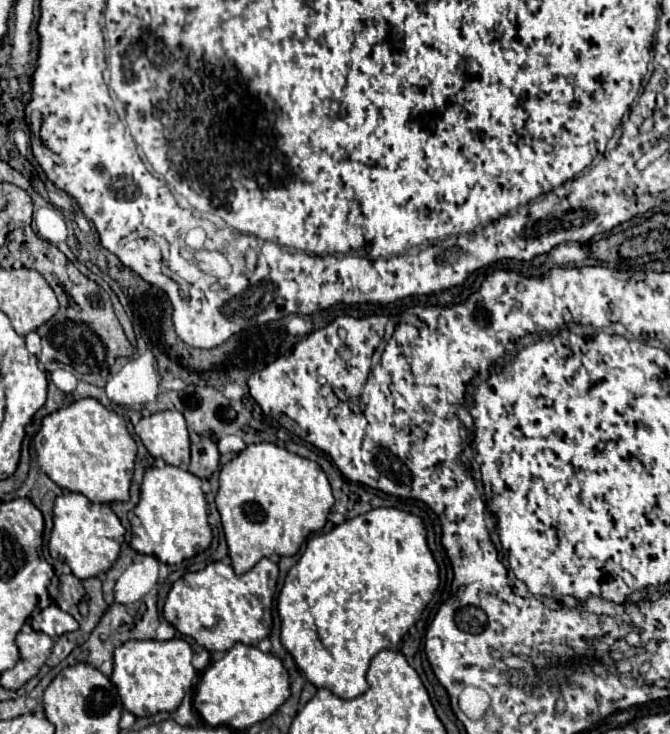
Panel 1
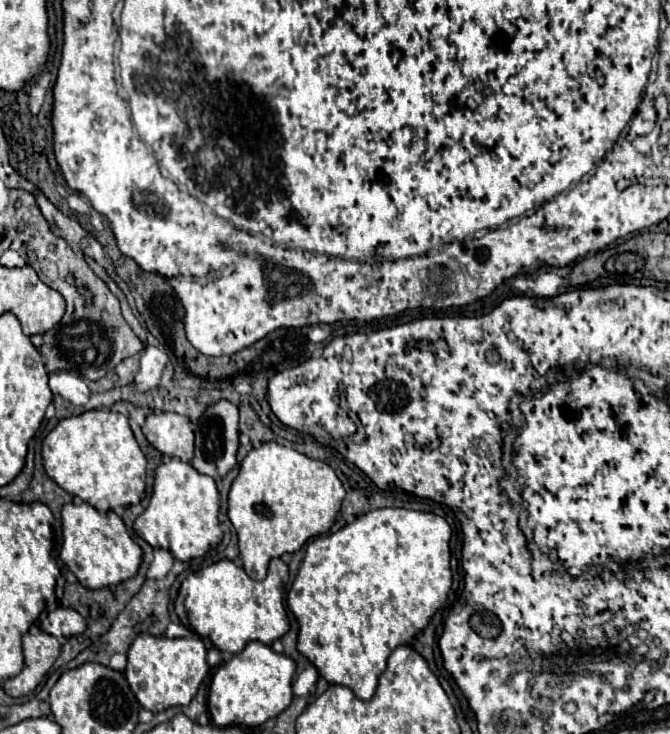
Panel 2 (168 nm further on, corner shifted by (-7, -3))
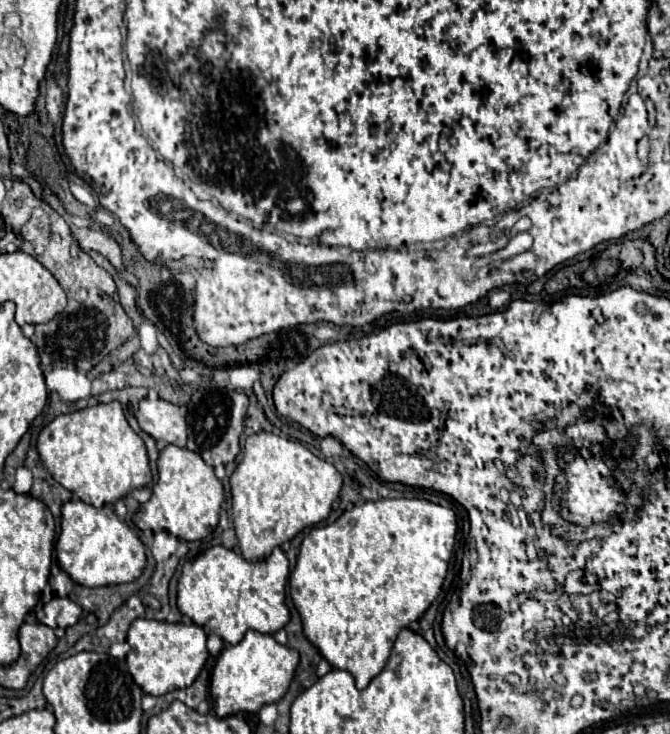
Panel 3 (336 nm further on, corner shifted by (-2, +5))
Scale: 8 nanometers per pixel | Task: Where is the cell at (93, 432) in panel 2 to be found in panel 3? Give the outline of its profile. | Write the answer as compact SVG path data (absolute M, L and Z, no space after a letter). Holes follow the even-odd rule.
M118 401L58 415L40 431L38 453L54 481L94 507L112 505L152 481L144 441L128 425Z

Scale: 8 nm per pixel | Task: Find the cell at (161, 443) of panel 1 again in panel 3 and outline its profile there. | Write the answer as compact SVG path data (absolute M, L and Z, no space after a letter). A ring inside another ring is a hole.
M142 399L136 419L138 425L154 439L186 447L186 421L176 405L164 399Z

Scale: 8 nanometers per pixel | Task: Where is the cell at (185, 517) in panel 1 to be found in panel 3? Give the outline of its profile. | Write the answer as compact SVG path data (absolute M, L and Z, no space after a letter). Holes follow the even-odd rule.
M166 445L158 457L158 481L152 489L152 497L140 505L134 515L134 523L140 529L166 529L184 541L198 541L216 529L222 501L224 487L214 475L214 467L206 465L198 453L186 447Z

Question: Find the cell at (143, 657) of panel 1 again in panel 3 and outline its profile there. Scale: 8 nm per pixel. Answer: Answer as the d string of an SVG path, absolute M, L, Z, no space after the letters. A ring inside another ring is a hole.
M136 619L128 631L128 643L132 647L126 657L128 671L132 673L134 681L142 687L142 691L154 697L174 689L190 687L208 659L206 631L194 623L188 625L188 623Z

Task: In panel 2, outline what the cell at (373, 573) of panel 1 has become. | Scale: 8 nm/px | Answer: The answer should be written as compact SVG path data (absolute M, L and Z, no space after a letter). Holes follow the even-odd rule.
M375 509L341 527L337 533L321 535L309 543L299 573L287 593L287 607L299 621L299 653L317 667L327 683L349 687L361 701L373 697L391 651L407 645L417 631L427 627L433 613L447 599L451 587L449 539L449 523L435 513Z

